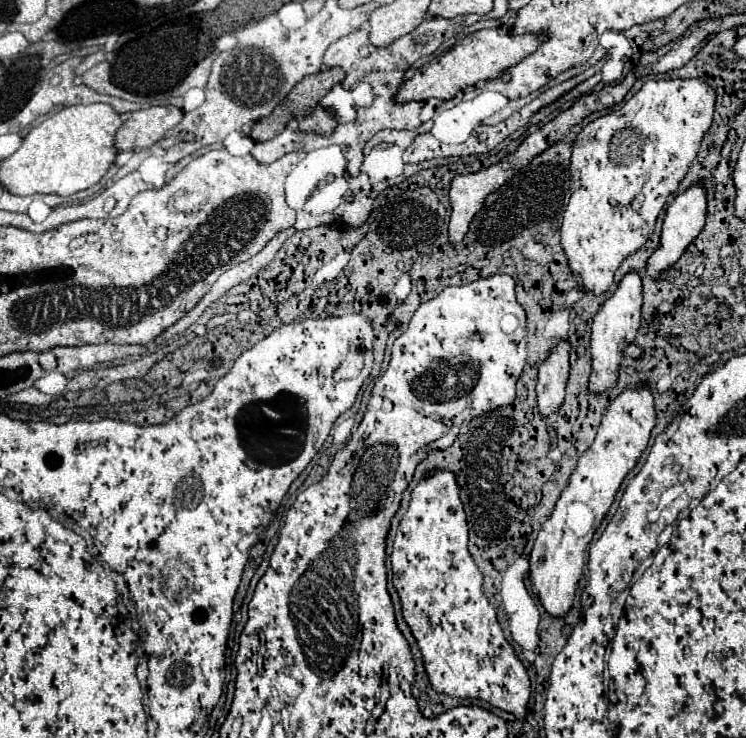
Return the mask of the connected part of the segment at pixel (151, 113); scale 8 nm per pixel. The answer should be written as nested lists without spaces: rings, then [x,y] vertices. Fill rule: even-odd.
[[[153,106],[123,116],[123,124],[115,134],[115,150],[139,150],[155,144],[161,136],[177,126],[183,112],[175,106]]]

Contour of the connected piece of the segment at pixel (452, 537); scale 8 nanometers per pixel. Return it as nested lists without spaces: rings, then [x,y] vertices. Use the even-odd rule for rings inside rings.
[[[427,470],[425,478],[417,482],[393,542],[393,586],[401,598],[403,620],[411,628],[411,634],[423,654],[425,672],[433,690],[451,698],[481,698],[499,710],[511,712],[517,720],[523,720],[531,694],[529,676],[517,658],[515,648],[507,642],[503,628],[497,622],[495,608],[483,594],[483,574],[467,550],[469,528],[459,494],[461,488],[457,484],[457,474],[449,470]]]

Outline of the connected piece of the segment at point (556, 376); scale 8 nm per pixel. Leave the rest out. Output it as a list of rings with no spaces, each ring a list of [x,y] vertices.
[[[561,340],[551,348],[549,356],[539,366],[537,406],[543,416],[557,412],[557,408],[563,404],[565,384],[569,378],[569,352],[571,352],[569,340]]]

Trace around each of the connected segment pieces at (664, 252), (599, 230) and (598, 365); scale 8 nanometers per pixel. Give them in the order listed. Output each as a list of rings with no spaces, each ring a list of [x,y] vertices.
[[[695,182],[685,192],[677,194],[675,200],[669,204],[667,214],[665,214],[665,220],[663,220],[661,246],[649,258],[647,272],[651,276],[659,276],[661,270],[673,266],[679,260],[679,256],[683,254],[683,250],[691,244],[691,240],[695,240],[701,234],[701,230],[705,226],[705,218],[707,218],[707,190],[705,190],[705,182]]]
[[[701,78],[647,80],[621,108],[589,122],[577,134],[569,168],[571,198],[563,214],[561,246],[569,258],[571,272],[579,276],[587,290],[595,294],[609,290],[619,264],[649,240],[659,212],[663,210],[669,194],[677,190],[679,182],[689,172],[703,136],[711,128],[713,110],[715,90]]]
[[[629,270],[621,278],[615,294],[595,314],[590,340],[590,350],[593,354],[593,374],[589,378],[589,390],[591,392],[603,392],[603,390],[615,386],[621,356],[623,356],[625,348],[637,336],[637,328],[639,328],[639,320],[641,320],[641,298],[643,298],[641,276],[635,270]]]

